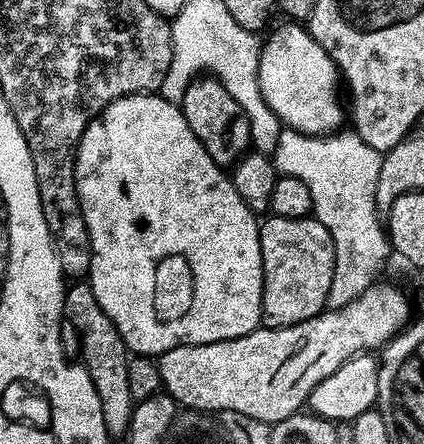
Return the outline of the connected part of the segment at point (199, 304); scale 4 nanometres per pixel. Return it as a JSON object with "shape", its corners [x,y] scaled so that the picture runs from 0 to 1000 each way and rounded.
{"shape":[[[347,207],[342,212],[304,212],[290,221],[264,225],[264,234],[255,234],[238,248],[233,257],[222,259],[212,275],[203,282],[203,293],[193,302],[193,313],[184,318],[184,336],[175,342],[175,403],[179,405],[179,432],[184,435],[184,457],[193,471],[198,486],[198,505],[208,514],[208,532],[212,534],[212,565],[217,568],[217,586],[212,588],[212,615],[208,633],[217,658],[226,667],[226,676],[236,676],[236,694],[245,694],[245,703],[264,721],[264,730],[274,730],[274,739],[283,748],[283,757],[297,770],[300,791],[314,793],[318,800],[370,802],[382,797],[396,784],[415,784],[417,779],[441,779],[443,775],[500,775],[519,766],[547,766],[557,757],[575,757],[590,752],[597,743],[611,741],[618,725],[618,570],[613,568],[613,500],[601,475],[585,468],[585,459],[575,459],[575,450],[566,450],[566,432],[557,432],[557,423],[542,412],[542,392],[526,376],[512,374],[500,360],[500,351],[491,351],[491,342],[481,333],[481,324],[472,324],[472,315],[462,315],[462,306],[453,306],[453,297],[443,288],[443,270],[434,270],[427,236],[399,230],[394,221],[384,221],[380,209]]]}

